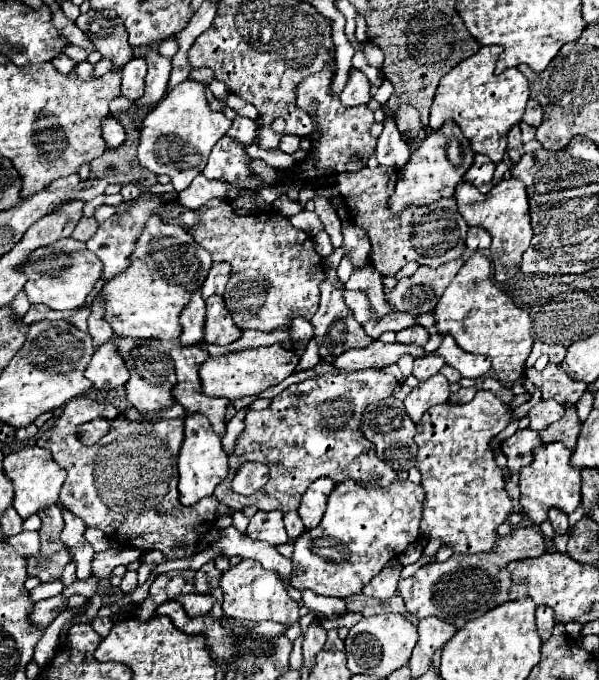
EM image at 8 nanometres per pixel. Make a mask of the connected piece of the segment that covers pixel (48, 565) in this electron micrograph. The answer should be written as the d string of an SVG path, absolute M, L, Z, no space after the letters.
M57 503L41 513L41 551L27 559L27 571L39 577L43 583L53 581L61 575L63 567L71 561L71 553L63 551L59 543L59 531L63 531L63 507Z

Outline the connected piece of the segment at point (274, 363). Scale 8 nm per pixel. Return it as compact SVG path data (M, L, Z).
M269 345L269 347L257 347L257 349L243 349L243 351L231 351L221 357L209 357L199 367L199 379L201 379L201 391L209 397L225 397L229 401L235 401L239 397L257 395L265 391L271 385L281 383L285 377L289 377L299 363L299 357L291 349L283 349L281 345Z

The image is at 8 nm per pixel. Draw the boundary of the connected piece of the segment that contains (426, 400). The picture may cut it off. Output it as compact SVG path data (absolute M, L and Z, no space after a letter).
M437 373L431 379L421 381L417 387L413 387L403 403L411 421L419 423L429 407L447 403L447 399L449 399L449 381L441 373Z

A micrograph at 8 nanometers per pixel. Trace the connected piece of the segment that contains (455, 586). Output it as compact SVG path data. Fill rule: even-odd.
M517 527L509 537L499 539L499 547L489 553L479 555L453 555L445 563L427 563L409 579L399 583L399 595L405 599L407 611L423 619L435 615L457 629L467 621L481 617L489 609L509 601L511 573L507 565L515 559L527 559L545 553L545 539L533 527ZM509 547L509 551L507 551ZM505 551L505 553L503 553Z

